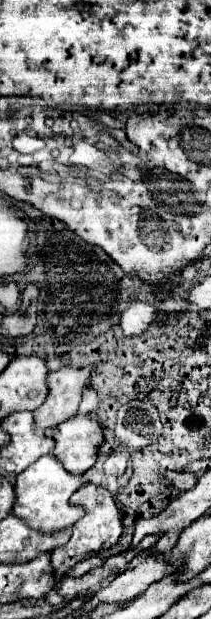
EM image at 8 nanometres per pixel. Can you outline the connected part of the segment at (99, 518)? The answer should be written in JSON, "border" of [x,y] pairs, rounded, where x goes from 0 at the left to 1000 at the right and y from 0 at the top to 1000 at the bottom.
{"border":[[[393,784],[384,790],[365,790],[365,793],[336,800],[336,809],[327,809],[327,813],[374,816],[374,819],[403,826],[403,832],[346,848],[327,877],[299,880],[299,884],[270,884],[270,887],[242,893],[242,910],[251,910],[261,922],[270,922],[270,926],[261,926],[261,929],[270,929],[261,939],[318,932],[318,926],[336,922],[336,916],[365,913],[374,906],[393,906],[393,903],[412,903],[412,900],[441,900],[441,897],[469,897],[479,890],[498,890],[498,887],[517,887],[526,880],[545,880],[555,871],[564,871],[564,864],[573,864],[573,858],[583,858],[583,855],[573,855],[573,838],[583,838],[583,832],[573,832],[573,826],[564,826],[564,819],[555,819],[536,800],[526,800],[507,790],[450,787],[450,784]]]}

